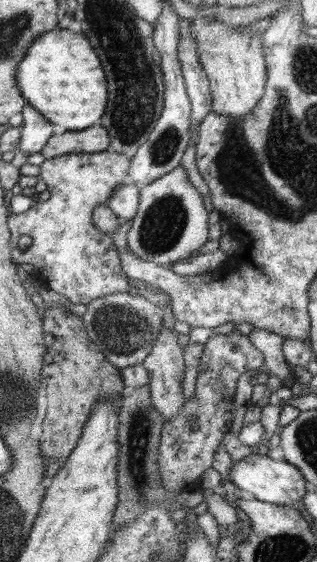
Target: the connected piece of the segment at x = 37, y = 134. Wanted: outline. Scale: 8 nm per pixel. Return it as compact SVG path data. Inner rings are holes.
M31 104L24 106L23 125L21 127L21 138L17 151L33 154L40 153L47 141L54 135L50 123L39 111L36 111Z

